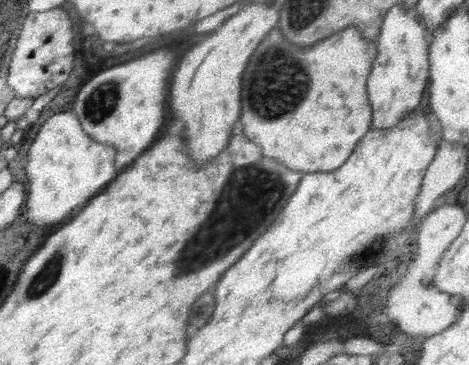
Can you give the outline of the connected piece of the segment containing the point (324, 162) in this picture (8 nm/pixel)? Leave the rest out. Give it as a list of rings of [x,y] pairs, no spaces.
[[[277,25],[272,29],[258,46],[256,58],[252,58],[248,74],[244,74],[244,114],[240,114],[238,126],[246,138],[262,147],[263,155],[276,159],[287,169],[305,174],[338,169],[346,164],[347,158],[358,148],[359,141],[371,131],[371,125],[374,124],[367,81],[370,80],[371,68],[378,56],[375,40],[368,41],[360,30],[350,27],[326,37],[324,42],[316,42],[316,46],[300,48],[286,40],[279,27]]]

